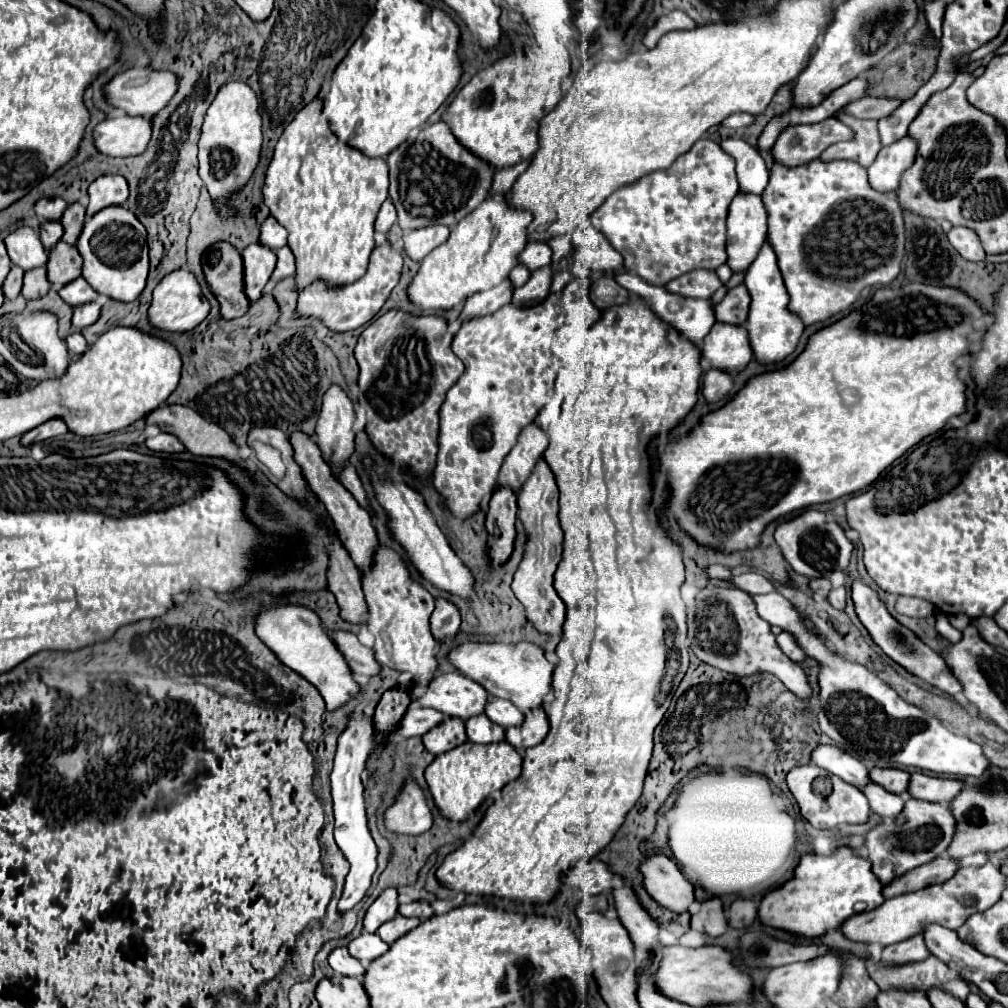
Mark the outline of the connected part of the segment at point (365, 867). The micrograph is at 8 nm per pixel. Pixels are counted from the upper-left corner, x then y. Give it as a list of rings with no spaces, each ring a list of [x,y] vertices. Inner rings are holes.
[[[353,714],[347,730],[339,738],[335,766],[331,772],[331,792],[333,792],[333,810],[335,810],[335,842],[345,854],[345,858],[351,864],[351,870],[345,880],[343,896],[339,900],[339,914],[345,914],[347,910],[355,908],[367,888],[371,886],[371,876],[377,868],[377,846],[371,838],[371,832],[367,828],[367,796],[365,796],[365,784],[363,784],[363,772],[367,770],[367,760],[373,750],[375,738],[373,738],[373,726],[367,722],[363,714]]]

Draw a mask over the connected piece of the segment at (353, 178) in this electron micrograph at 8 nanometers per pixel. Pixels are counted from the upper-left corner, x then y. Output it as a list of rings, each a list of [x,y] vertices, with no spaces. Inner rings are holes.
[[[313,98],[301,108],[295,118],[285,126],[273,160],[267,170],[263,196],[271,214],[281,226],[289,230],[289,246],[297,260],[297,286],[309,286],[315,278],[323,278],[329,284],[351,284],[367,272],[369,256],[375,246],[375,218],[381,204],[387,198],[389,166],[385,158],[369,158],[361,150],[341,142],[329,128],[323,116],[323,100]]]

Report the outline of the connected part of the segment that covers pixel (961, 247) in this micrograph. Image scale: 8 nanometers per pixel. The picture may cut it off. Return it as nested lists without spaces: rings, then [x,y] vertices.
[[[955,226],[951,228],[951,232],[947,234],[951,246],[955,246],[955,250],[959,250],[959,254],[971,262],[979,262],[985,260],[985,250],[983,244],[977,236],[975,230],[967,228],[967,226]]]

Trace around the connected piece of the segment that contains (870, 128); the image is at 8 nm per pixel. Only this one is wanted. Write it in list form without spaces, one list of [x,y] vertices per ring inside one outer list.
[[[839,110],[839,120],[855,130],[855,138],[851,142],[839,142],[829,146],[821,158],[823,160],[855,160],[861,166],[871,166],[877,152],[881,150],[881,140],[877,132],[877,120],[859,120],[849,116],[845,110]]]

